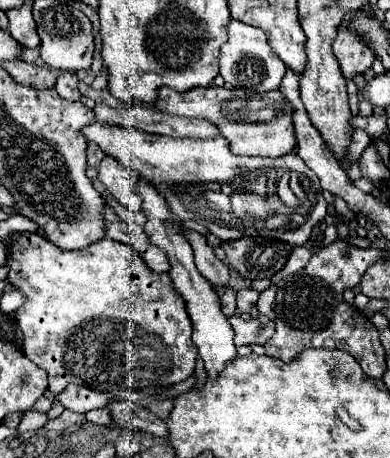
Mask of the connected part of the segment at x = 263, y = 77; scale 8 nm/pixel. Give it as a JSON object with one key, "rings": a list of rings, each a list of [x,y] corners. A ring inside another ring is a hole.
{"rings":[[[241,21],[229,23],[229,41],[221,47],[219,73],[227,85],[233,89],[249,89],[255,93],[267,93],[279,89],[279,83],[285,75],[285,63],[273,53],[265,33],[257,27],[251,27]]]}

